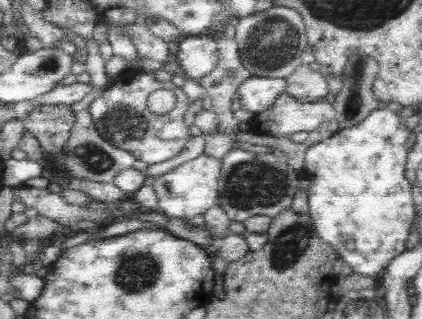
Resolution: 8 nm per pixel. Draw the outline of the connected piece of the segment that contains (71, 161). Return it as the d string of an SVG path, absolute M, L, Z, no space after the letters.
M77 103L72 105L72 109L75 114L74 131L71 133L71 138L64 150L67 161L65 172L67 174L71 173L77 179L112 183L121 171L134 167L138 160L129 151L118 149L99 136L89 113L89 106L82 107Z

